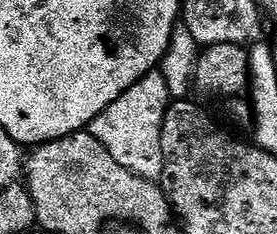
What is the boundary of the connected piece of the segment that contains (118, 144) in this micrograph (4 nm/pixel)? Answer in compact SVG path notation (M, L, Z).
M158 69L151 71L142 77L142 81L130 85L118 101L102 109L86 130L99 141L102 149L106 149L106 153L110 153L110 157L114 157L114 161L118 161L118 165L122 165L122 169L130 169L130 173L143 179L158 181L164 172L162 121L170 100L163 73Z

